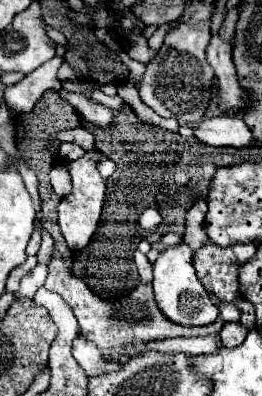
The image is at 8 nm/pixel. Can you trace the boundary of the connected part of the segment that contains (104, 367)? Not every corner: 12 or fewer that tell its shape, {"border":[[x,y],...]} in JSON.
{"border":[[81,334],[73,358],[88,377],[115,372],[121,364],[103,362],[96,345]]}

